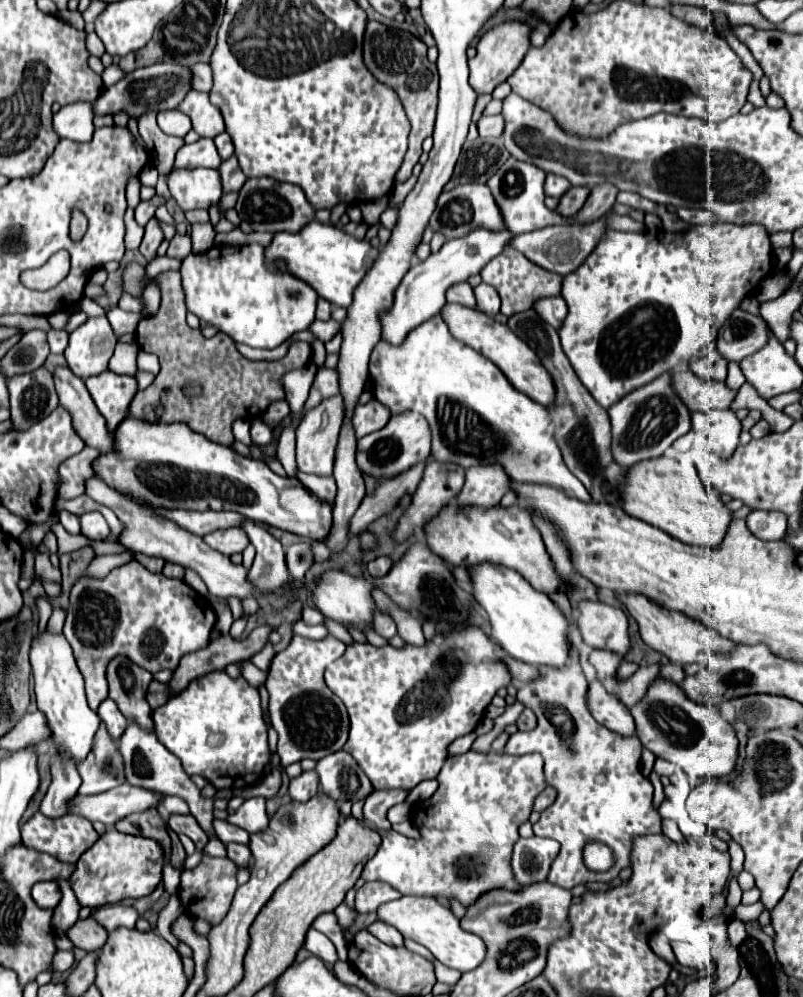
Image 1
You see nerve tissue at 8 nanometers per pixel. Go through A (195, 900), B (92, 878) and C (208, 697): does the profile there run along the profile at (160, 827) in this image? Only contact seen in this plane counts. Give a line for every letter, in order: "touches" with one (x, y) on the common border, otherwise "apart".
A: apart
B: touches (143, 836)
C: apart

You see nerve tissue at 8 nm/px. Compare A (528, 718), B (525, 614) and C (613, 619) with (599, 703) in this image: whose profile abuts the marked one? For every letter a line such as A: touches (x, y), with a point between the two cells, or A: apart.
A: apart
B: apart
C: apart

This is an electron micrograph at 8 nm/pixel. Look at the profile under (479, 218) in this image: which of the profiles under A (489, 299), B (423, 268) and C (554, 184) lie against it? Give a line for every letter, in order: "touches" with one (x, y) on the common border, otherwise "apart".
A: apart
B: touches (476, 229)
C: apart

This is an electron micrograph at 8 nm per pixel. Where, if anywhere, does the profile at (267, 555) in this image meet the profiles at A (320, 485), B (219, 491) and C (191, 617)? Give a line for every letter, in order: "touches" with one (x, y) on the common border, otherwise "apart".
A: apart
B: touches (254, 521)
C: apart

